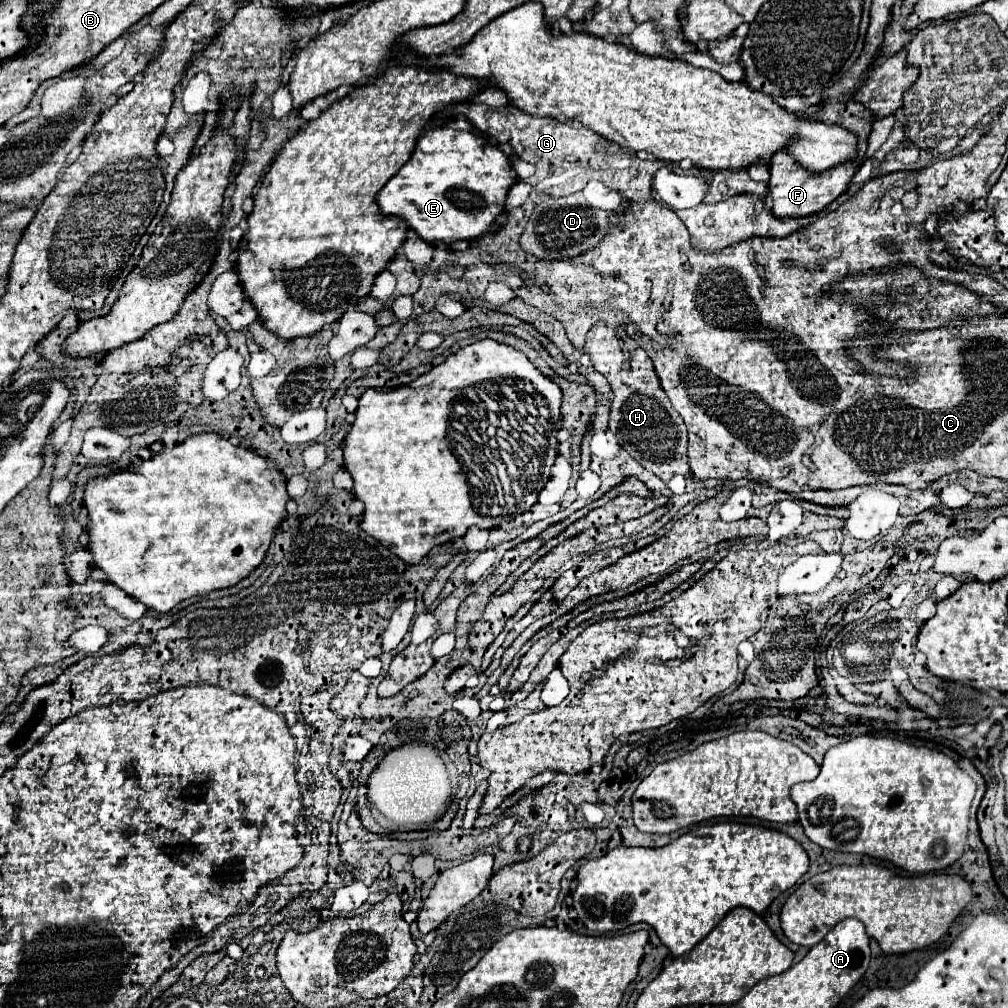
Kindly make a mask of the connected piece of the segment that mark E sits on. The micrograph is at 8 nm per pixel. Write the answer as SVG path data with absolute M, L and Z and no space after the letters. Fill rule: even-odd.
M432 128L426 130L412 152L412 158L398 170L396 176L388 180L388 184L378 192L376 200L384 214L392 214L404 218L426 242L446 242L452 244L456 240L474 240L490 230L494 220L504 212L504 200L508 190L518 182L518 176L512 168L510 158L490 146L486 140L472 132L460 132L452 128Z

